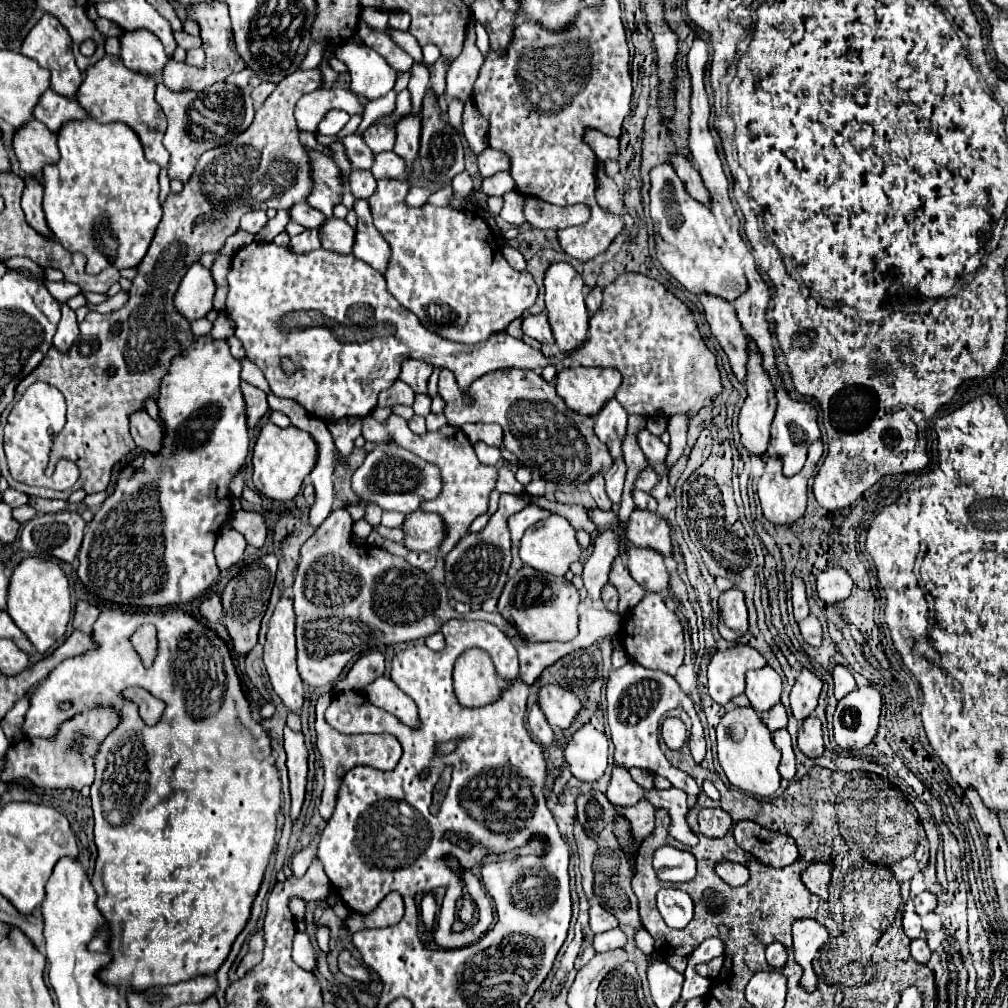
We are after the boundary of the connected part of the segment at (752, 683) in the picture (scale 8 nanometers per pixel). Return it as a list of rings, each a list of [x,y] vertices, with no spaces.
[[[772,666],[760,670],[748,670],[746,674],[746,696],[756,712],[766,712],[780,702],[782,680]]]

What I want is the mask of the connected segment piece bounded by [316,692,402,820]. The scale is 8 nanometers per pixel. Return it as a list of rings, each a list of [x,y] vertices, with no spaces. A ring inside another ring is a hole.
[[[330,692],[320,694],[318,702],[316,702],[316,736],[318,736],[318,750],[322,756],[322,764],[324,764],[324,790],[322,790],[322,798],[320,798],[320,814],[324,820],[328,820],[332,816],[334,804],[336,804],[336,792],[340,786],[342,776],[358,764],[366,764],[372,768],[380,768],[380,770],[392,770],[392,766],[398,764],[400,756],[402,756],[402,748],[400,742],[392,736],[392,734],[356,734],[356,736],[346,736],[336,732],[332,726],[328,726],[328,722],[324,720],[324,710],[328,708],[332,696]]]

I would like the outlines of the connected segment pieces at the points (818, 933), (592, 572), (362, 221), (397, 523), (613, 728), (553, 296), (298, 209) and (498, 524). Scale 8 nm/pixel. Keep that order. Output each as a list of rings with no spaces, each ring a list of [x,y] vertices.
[[[796,920],[792,924],[792,938],[795,960],[803,969],[802,986],[806,990],[814,990],[816,974],[812,970],[812,960],[818,948],[828,940],[828,932],[814,920]]]
[[[604,530],[600,536],[594,538],[594,552],[584,564],[584,586],[588,588],[588,594],[596,601],[601,596],[604,582],[608,582],[608,572],[614,556],[620,552],[618,536],[612,530]]]
[[[362,198],[356,200],[354,212],[358,216],[358,224],[356,224],[356,242],[354,242],[352,254],[384,274],[390,258],[390,246],[384,242],[382,234],[372,224],[368,200],[362,200]]]
[[[383,511],[381,525],[390,526],[390,528],[400,527],[405,520],[405,515],[400,512]]]
[[[628,662],[618,670],[612,670],[608,676],[606,684],[606,700],[608,700],[608,726],[610,726],[610,736],[614,742],[614,760],[622,764],[624,768],[642,768],[652,774],[666,776],[674,788],[684,790],[690,798],[698,796],[700,788],[694,782],[692,776],[676,770],[670,762],[666,762],[660,746],[658,746],[658,724],[660,718],[672,710],[672,708],[684,708],[692,721],[692,729],[689,740],[689,749],[696,762],[702,762],[704,758],[704,730],[702,724],[696,716],[694,704],[688,694],[682,692],[678,682],[670,676],[664,674],[662,670],[648,670],[636,662]]]
[[[554,262],[544,276],[544,300],[546,300],[546,314],[550,318],[550,326],[554,332],[556,346],[562,354],[576,350],[588,336],[588,310],[584,304],[584,280],[578,272],[566,262]]]
[[[298,202],[296,206],[290,208],[290,220],[302,224],[304,228],[320,228],[326,220],[324,214],[320,214],[318,210],[314,210],[312,206],[308,206],[306,202]]]
[[[522,492],[522,494],[502,494],[500,496],[500,504],[498,504],[498,510],[490,516],[488,524],[484,530],[476,532],[476,534],[468,534],[466,538],[462,538],[454,550],[448,554],[446,558],[446,588],[450,592],[450,596],[458,602],[468,602],[472,606],[480,606],[482,602],[486,602],[488,598],[492,596],[498,596],[506,584],[506,574],[508,574],[508,568],[510,568],[510,530],[508,530],[508,516],[510,514],[516,514],[520,508],[524,508],[526,504],[532,504],[532,496],[528,492]]]

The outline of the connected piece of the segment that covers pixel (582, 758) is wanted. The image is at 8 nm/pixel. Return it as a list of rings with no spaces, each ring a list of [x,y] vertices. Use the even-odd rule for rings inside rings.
[[[590,722],[574,732],[572,740],[564,748],[564,758],[570,766],[570,772],[584,780],[596,780],[604,774],[608,764],[608,738],[604,732],[598,732]]]

